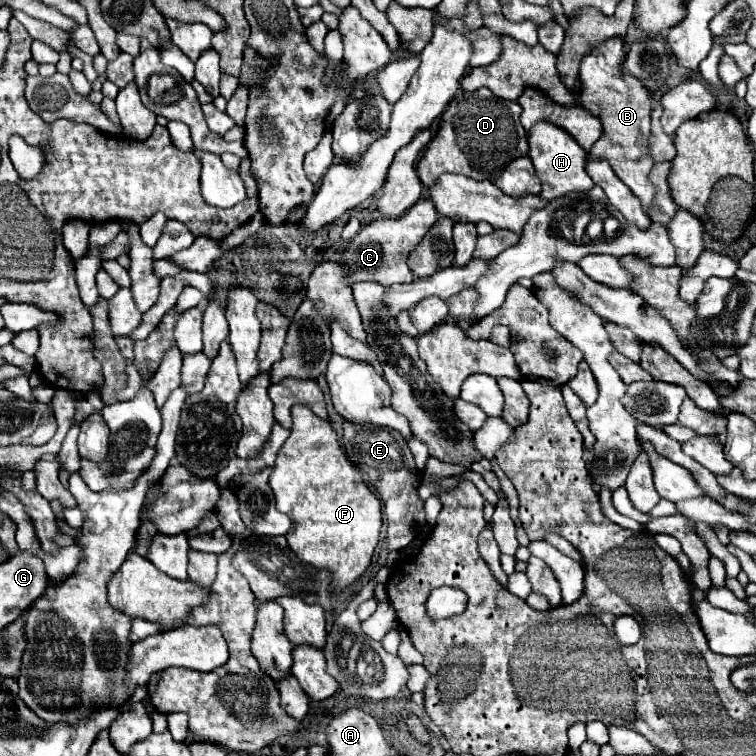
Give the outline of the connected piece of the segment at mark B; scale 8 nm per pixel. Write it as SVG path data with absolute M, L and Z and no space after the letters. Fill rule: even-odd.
M612 39L602 43L596 51L588 53L580 63L580 81L582 81L582 107L596 115L602 125L604 133L602 137L592 145L590 157L608 159L614 173L630 187L630 191L640 199L644 211L650 211L650 205L654 201L654 183L650 181L650 169L654 167L654 159L650 155L648 137L650 137L650 95L648 89L632 75L624 75L620 71L620 65L624 61L624 43L622 39Z

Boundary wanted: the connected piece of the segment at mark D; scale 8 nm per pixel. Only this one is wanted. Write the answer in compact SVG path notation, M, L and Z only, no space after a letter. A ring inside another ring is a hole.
M488 89L458 93L442 113L438 133L418 163L418 177L424 187L434 187L442 173L458 173L478 181L498 179L514 159L528 155L528 139L520 125L520 111L522 107L516 101L498 99Z

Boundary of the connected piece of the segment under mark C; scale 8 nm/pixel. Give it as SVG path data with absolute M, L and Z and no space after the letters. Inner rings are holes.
M420 199L410 211L402 213L396 219L376 219L370 225L366 225L348 245L346 245L346 259L342 265L350 271L346 271L348 285L356 281L378 281L384 287L390 287L394 283L412 283L414 273L408 267L408 255L414 251L414 247L424 239L424 235L430 231L430 227L436 223L438 213L430 199Z

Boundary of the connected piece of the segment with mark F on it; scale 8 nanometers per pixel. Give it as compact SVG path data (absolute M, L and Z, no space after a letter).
M294 405L292 421L294 425L290 429L290 437L286 439L276 457L276 465L270 475L270 487L274 491L278 511L286 513L294 523L294 527L290 527L290 531L286 533L290 549L296 551L302 561L308 561L314 567L326 567L334 571L334 589L342 589L354 583L372 561L372 553L378 545L382 527L382 505L364 483L362 471L358 471L358 467L354 467L354 463L346 459L338 443L336 431L326 419L314 415L312 409L306 405Z

